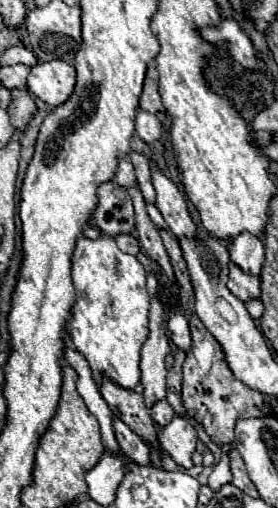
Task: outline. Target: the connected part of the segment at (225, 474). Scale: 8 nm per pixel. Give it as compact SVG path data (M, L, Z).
M223 446L223 458L221 462L213 468L211 476L209 476L209 488L211 490L219 490L223 484L229 484L231 482L231 470L229 470L229 446Z

